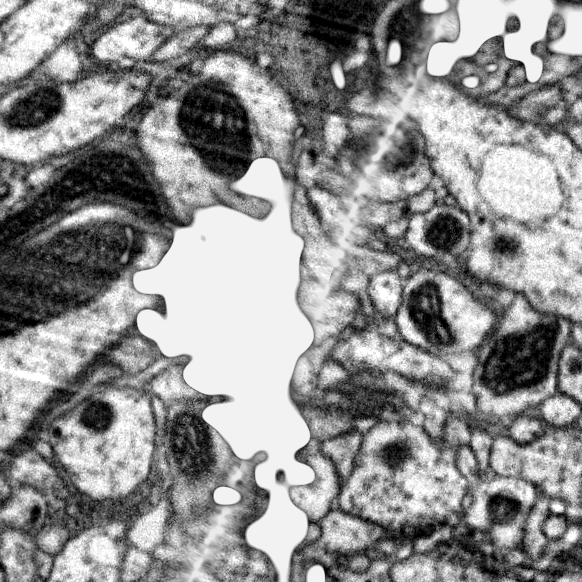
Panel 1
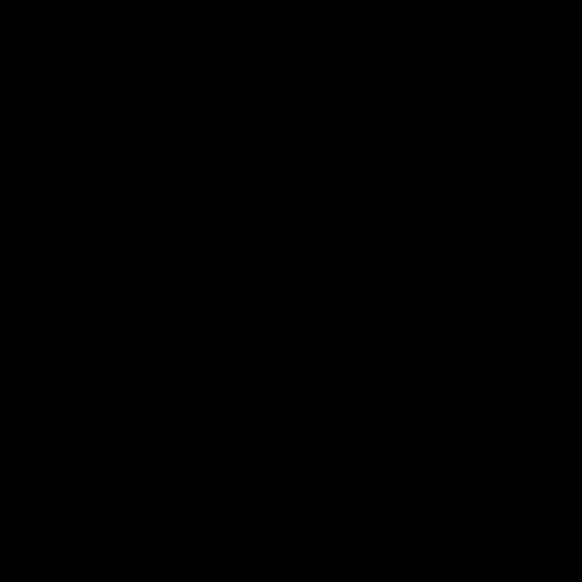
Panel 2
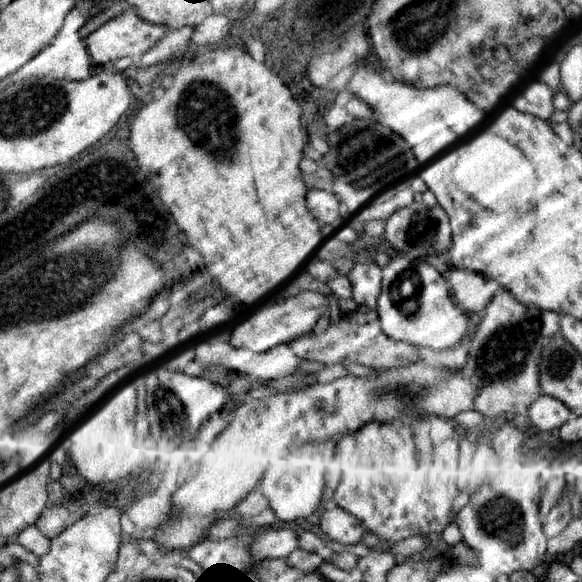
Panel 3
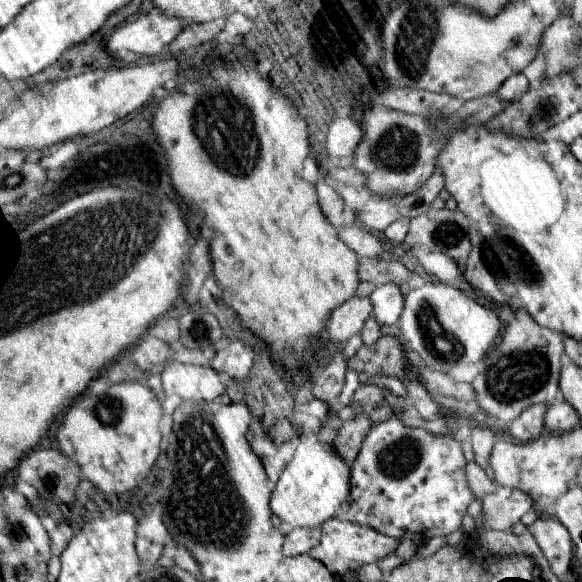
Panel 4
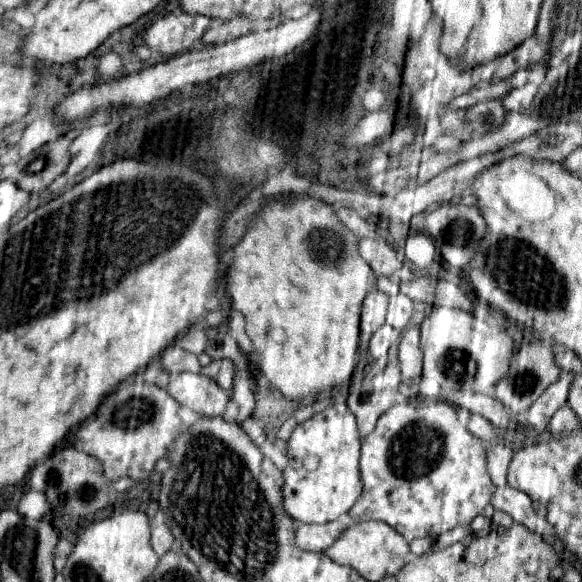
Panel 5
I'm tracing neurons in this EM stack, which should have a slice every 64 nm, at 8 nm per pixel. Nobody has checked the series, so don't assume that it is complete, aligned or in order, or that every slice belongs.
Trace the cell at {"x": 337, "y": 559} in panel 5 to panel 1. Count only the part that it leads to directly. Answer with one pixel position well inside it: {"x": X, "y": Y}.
{"x": 345, "y": 534}

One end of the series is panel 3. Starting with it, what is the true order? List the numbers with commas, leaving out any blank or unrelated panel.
3, 1, 4, 5

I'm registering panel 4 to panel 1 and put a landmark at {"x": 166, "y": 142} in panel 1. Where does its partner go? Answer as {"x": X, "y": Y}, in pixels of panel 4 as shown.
{"x": 169, "y": 136}

